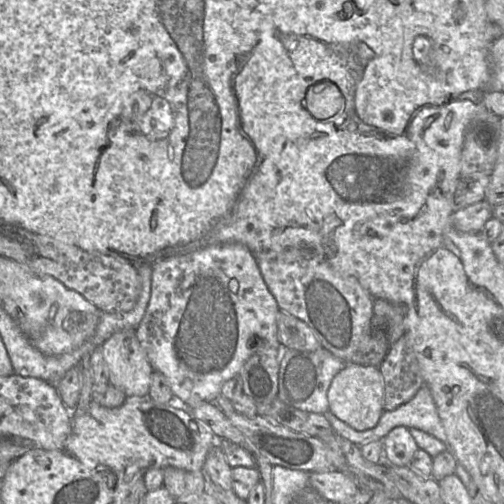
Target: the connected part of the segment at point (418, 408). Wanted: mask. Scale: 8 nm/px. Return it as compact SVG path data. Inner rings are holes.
M427 386L421 387L416 393L416 395L410 401L402 404L401 406L397 407L394 410L384 411L377 425L365 431L357 431L353 429L349 425L347 425L345 422L337 418L329 410L326 411L326 413L324 413L323 415L329 421L335 433L348 439L349 441L351 441L352 443L355 443L358 446L362 446L364 444L374 442L377 440L383 440L385 436L393 428L398 427L398 426L403 426L406 428L417 428L434 436L435 438L442 441L443 443L446 443L447 449L448 449L446 432L442 424L442 421L440 419L440 416L438 414L437 407L434 402L432 393Z

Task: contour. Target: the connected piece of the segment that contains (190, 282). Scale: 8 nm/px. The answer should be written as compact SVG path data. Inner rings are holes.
M228 242L156 262L152 271L150 300L143 319L134 330L154 372L165 376L173 398L179 399L190 410L215 400L221 394L223 384L239 375L242 366L253 354L279 348L279 310L253 252L241 243Z

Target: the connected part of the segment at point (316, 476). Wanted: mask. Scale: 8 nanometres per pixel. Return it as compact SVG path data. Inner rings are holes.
M341 471L312 472L309 481L327 503L341 502L359 491L353 479Z

